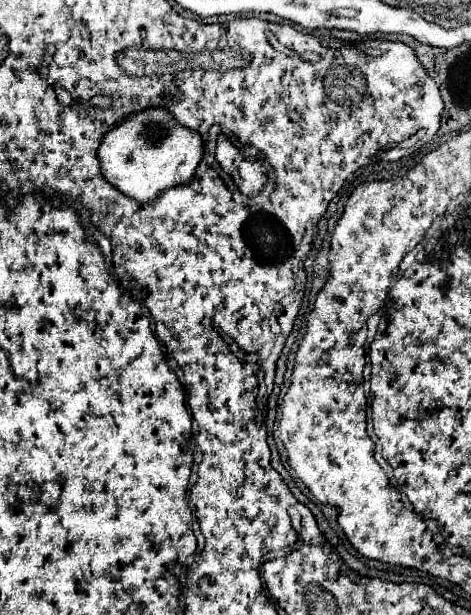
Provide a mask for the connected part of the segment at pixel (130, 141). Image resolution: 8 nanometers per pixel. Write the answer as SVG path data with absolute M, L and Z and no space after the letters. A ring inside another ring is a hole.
M147 109L111 129L111 133L103 137L97 155L101 159L101 173L111 185L135 201L147 203L163 189L191 181L191 175L203 157L203 141L195 131L183 129L165 109ZM149 125L161 125L163 137L149 141L149 133L145 133Z

